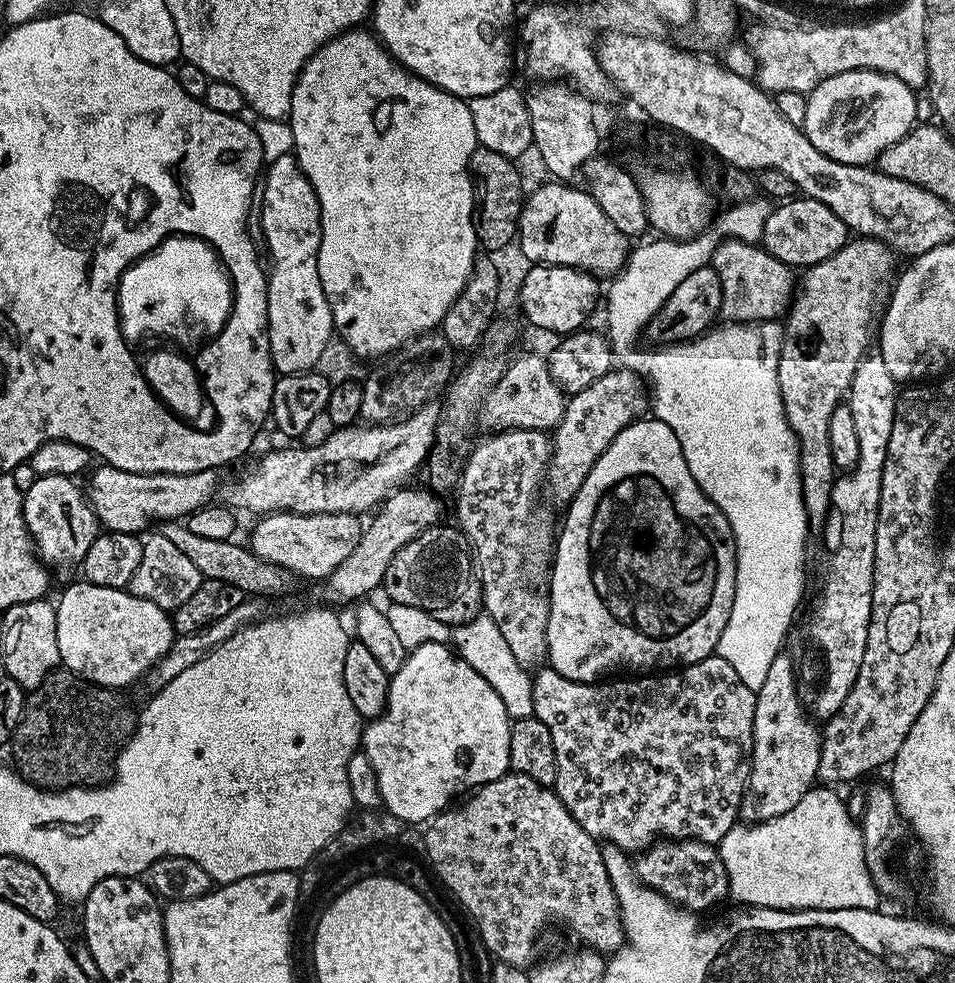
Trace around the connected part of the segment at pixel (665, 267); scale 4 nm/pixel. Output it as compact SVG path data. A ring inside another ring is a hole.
M655 238L649 244L640 244L628 253L628 261L623 272L619 273L606 288L606 304L608 300L608 328L606 335L614 345L617 353L624 352L636 344L636 311L640 308L640 296L657 296L663 298L670 291L670 281L679 278L686 272L693 272L701 267L700 240L670 240Z

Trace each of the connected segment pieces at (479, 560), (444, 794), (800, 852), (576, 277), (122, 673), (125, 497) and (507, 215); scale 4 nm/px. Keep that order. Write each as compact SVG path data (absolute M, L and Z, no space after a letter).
M510 428L507 432L493 432L491 434L485 435L483 437L485 440L481 444L477 443L473 447L472 451L468 453L467 460L464 461L464 470L460 474L460 482L458 485L458 493L460 494L456 498L456 520L455 523L458 525L461 532L464 534L464 539L472 553L473 561L476 565L476 575L480 578L480 589L482 590L482 598L484 599L483 611L490 618L494 618L495 624L498 626L498 630L502 630L502 634L506 637L506 643L510 645L510 651L514 654L514 658L518 658L518 662L523 668L529 670L536 670L541 667L548 659L548 619L550 618L550 606L548 605L548 597L550 595L550 569L552 567L552 562L554 559L554 545L556 543L556 537L558 535L557 525L554 523L552 525L552 516L547 512L546 509L540 505L540 492L542 496L542 489L546 484L546 477L548 474L548 466L552 462L552 442L548 432L536 432L534 430L526 430L525 428Z
M423 644L411 649L406 662L402 662L402 670L391 673L388 681L388 701L384 712L376 719L367 721L362 728L362 750L366 754L366 758L370 758L370 766L374 766L383 809L403 821L405 825L420 823L423 825L449 807L457 799L455 796L459 792L467 793L469 790L479 788L482 784L489 784L502 778L512 767L510 762L511 729L512 720L506 714L506 706L502 706L502 698L498 698L498 694L494 694L494 686L490 686L490 682L486 682L486 678L482 678L482 674L478 674L478 670L474 670L462 657L457 656L448 644Z
M813 786L809 792L802 794L802 802L798 802L798 806L794 806L794 810L790 810L786 814L782 814L778 818L770 818L769 820L761 820L759 822L737 822L734 827L728 831L718 845L718 851L722 858L722 866L726 866L726 874L728 875L728 890L731 899L739 902L744 906L754 908L777 908L778 910L786 910L791 912L802 908L875 908L879 909L882 903L880 891L874 886L870 870L866 866L866 854L864 853L864 839L860 833L860 824L854 817L848 813L848 808L844 805L844 800L839 796L839 791L833 790L828 786Z
M532 264L520 284L520 308L524 311L523 319L541 328L544 332L560 332L559 334L575 334L585 327L584 324L592 316L596 303L602 300L602 284L590 272L580 268L567 268L561 264Z
M87 582L72 584L60 600L55 601L58 622L58 654L60 663L68 671L78 674L99 688L124 690L135 680L143 681L148 672L168 653L174 639L172 617L163 608L138 598L133 592L123 588L94 586Z
M100 466L86 483L86 495L89 506L107 531L140 534L157 522L187 518L194 510L213 503L218 492L216 476L213 470L194 474L134 474Z
M479 146L468 163L476 190L476 238L479 247L488 254L497 254L496 252L502 251L518 236L526 187L524 188L524 180L520 177L516 164L517 161L511 156L494 154L494 150L486 150Z

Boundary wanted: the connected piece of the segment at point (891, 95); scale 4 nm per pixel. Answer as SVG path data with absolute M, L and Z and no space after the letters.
M865 68L857 72L843 72L834 74L834 78L826 78L818 82L812 91L807 93L806 118L803 130L806 138L814 146L814 150L822 150L826 158L834 158L834 162L843 164L871 165L882 150L894 146L907 132L911 132L917 123L916 117L917 93L906 82L894 78L885 72L867 72Z

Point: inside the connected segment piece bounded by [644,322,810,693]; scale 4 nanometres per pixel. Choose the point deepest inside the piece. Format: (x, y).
(719, 392)

